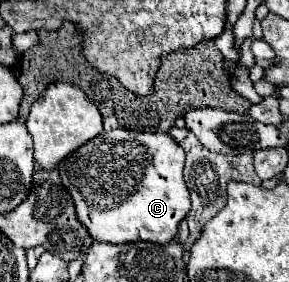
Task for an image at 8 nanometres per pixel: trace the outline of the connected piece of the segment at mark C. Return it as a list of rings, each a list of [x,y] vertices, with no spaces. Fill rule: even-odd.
[[[119,128],[103,132],[87,144],[83,144],[79,150],[69,154],[57,166],[57,170],[61,174],[63,186],[73,196],[77,218],[83,222],[83,226],[97,242],[127,244],[147,240],[157,244],[169,244],[175,238],[181,220],[191,210],[189,190],[183,178],[183,166],[185,150],[175,142],[171,134],[143,134]]]

